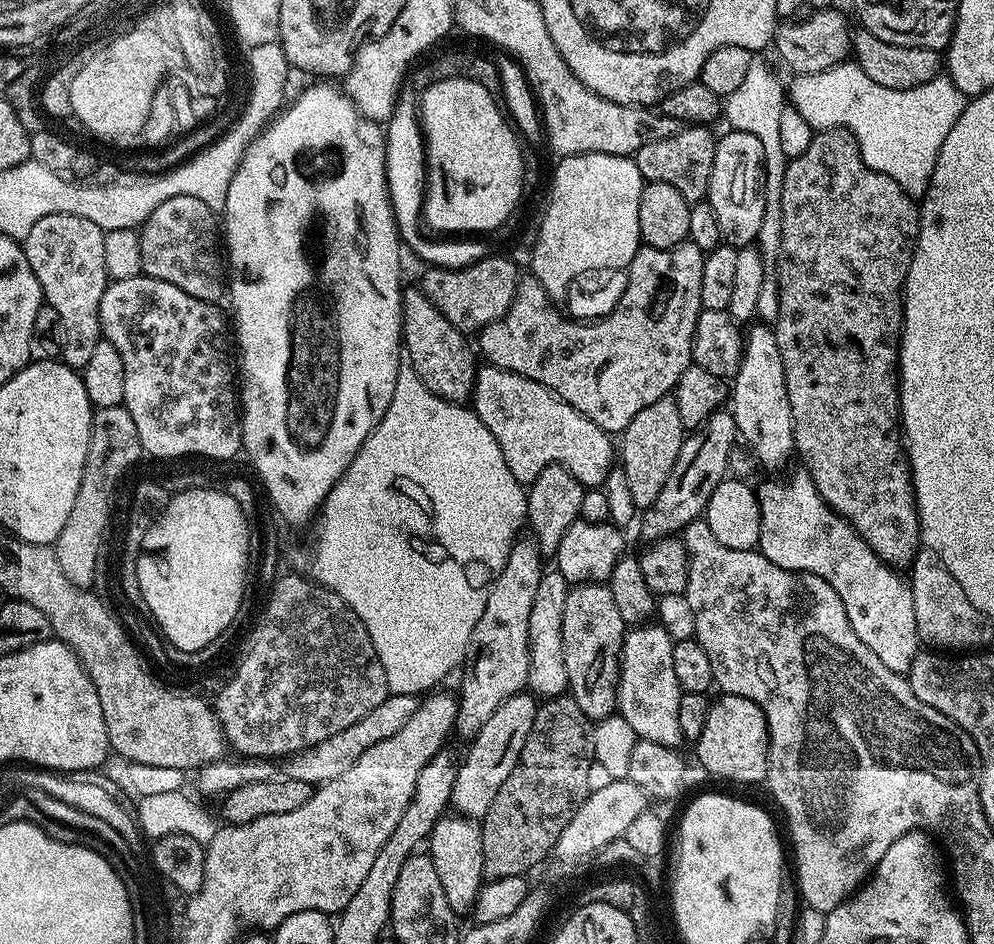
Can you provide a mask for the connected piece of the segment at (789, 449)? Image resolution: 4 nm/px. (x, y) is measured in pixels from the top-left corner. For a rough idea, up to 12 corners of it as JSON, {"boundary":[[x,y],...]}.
{"boundary":[[747,329],[730,384],[737,433],[762,467],[793,459],[778,338]]}

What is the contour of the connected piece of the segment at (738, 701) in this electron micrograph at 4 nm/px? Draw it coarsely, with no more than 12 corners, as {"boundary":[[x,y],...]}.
{"boundary":[[750,698],[708,705],[694,741],[712,776],[768,775],[768,723]]}

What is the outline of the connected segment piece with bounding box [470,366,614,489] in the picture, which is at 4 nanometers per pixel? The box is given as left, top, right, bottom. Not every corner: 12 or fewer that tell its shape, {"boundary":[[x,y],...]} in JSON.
{"boundary":[[480,366],[470,397],[510,474],[598,488],[613,437],[537,380]]}

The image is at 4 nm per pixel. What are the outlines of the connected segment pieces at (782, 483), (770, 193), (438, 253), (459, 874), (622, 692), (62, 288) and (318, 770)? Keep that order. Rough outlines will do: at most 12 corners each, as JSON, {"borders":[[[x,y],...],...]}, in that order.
{"borders":[[[764,480],[758,551],[820,576],[854,634],[906,674],[909,581],[818,494]],[[764,58],[723,101],[727,127],[762,142],[762,227],[754,244],[775,269],[786,158],[778,121],[786,88]],[[415,99],[386,121],[384,171],[399,239],[437,268],[481,260],[480,244],[420,233],[426,149]],[[441,816],[426,841],[450,910],[486,880],[480,824]],[[656,622],[620,648],[618,714],[679,749],[673,641]],[[46,214],[22,242],[62,318],[63,363],[90,362],[110,283],[104,233]],[[389,694],[346,730],[295,753],[291,775],[313,786],[346,774],[414,714]]]}

